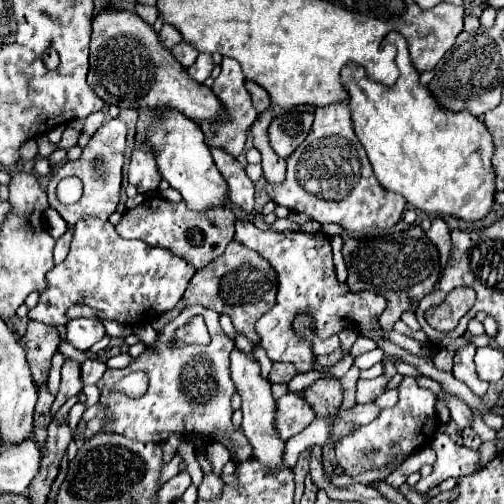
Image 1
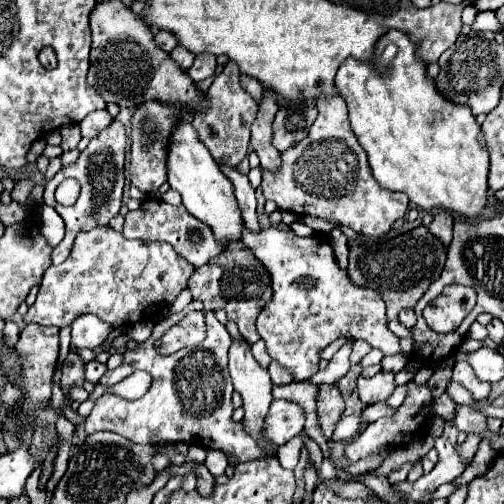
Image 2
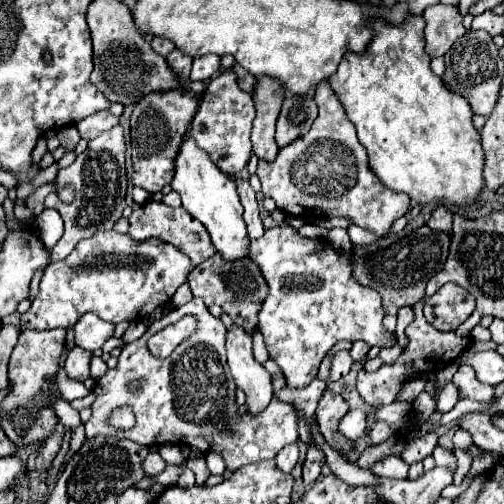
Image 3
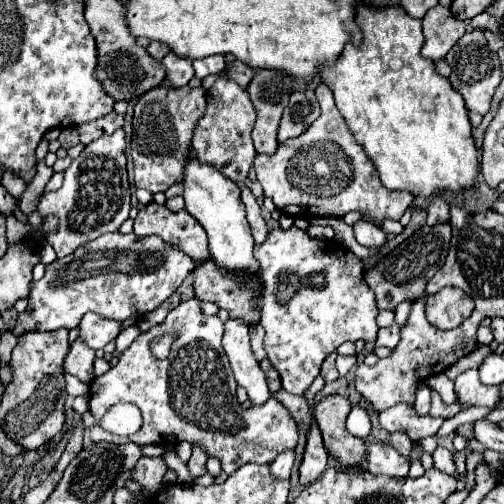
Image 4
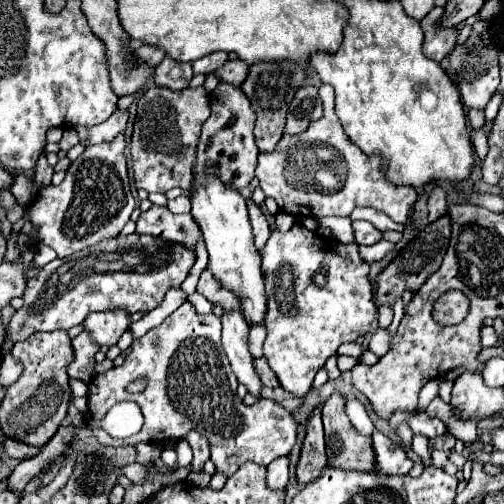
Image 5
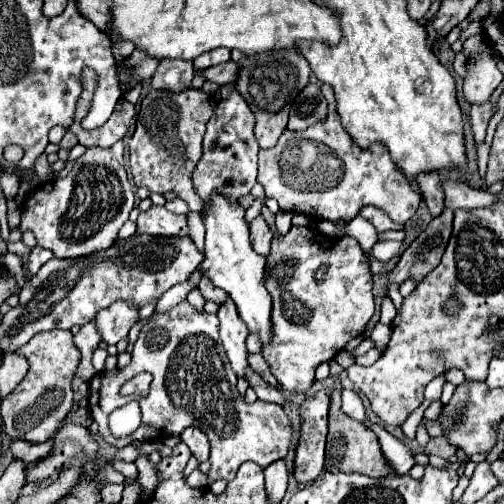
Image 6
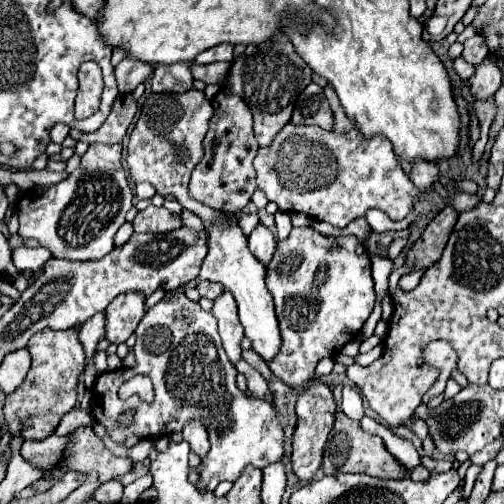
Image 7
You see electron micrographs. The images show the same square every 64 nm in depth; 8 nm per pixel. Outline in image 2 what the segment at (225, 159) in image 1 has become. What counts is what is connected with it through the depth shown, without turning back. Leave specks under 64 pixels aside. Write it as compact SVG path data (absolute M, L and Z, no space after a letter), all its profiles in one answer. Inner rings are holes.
M220 164L220 170L222 174L232 182L234 186L234 196L236 196L236 202L242 210L242 218L244 218L244 224L252 230L252 232L258 232L260 226L258 226L258 220L256 220L256 198L254 198L254 188L252 184L248 182L248 178L244 174L240 174L236 168L228 168L226 164Z

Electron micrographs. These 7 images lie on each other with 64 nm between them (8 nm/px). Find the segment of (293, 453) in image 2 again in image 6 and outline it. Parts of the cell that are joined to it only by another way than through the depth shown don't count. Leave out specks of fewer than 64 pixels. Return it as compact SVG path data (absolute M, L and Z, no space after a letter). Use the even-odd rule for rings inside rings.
M278 460L276 464L270 464L264 470L264 476L266 476L266 492L268 492L268 496L272 500L280 502L284 498L286 484L288 484L288 470L286 470L284 460Z

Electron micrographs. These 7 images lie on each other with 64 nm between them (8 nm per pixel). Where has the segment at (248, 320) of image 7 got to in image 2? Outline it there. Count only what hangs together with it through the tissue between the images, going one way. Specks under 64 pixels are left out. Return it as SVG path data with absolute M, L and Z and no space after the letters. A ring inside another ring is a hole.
M178 120L172 130L170 144L166 148L166 172L168 172L170 188L180 192L186 210L198 220L210 224L218 240L222 242L240 240L240 230L244 222L234 198L234 188L230 180L224 178L224 174L220 172L208 148L200 144L200 138L196 136L196 128L192 128L192 124L186 120Z

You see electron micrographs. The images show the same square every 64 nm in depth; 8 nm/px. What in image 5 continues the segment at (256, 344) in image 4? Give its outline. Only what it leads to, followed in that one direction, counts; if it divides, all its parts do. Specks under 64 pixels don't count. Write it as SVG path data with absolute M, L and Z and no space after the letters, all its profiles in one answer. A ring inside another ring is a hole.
M254 324L250 328L250 340L248 340L248 346L250 346L250 352L254 358L260 358L264 356L262 354L262 342L266 338L266 328L262 324Z

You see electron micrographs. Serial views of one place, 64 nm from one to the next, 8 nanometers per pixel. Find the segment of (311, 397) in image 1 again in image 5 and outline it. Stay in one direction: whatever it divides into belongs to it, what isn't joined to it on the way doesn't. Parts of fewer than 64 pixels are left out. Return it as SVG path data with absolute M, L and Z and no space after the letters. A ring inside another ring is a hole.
M334 392L322 404L322 424L326 434L328 466L342 468L342 470L376 472L372 438L356 434L356 430L350 426L344 408L346 408L346 400L338 392Z

